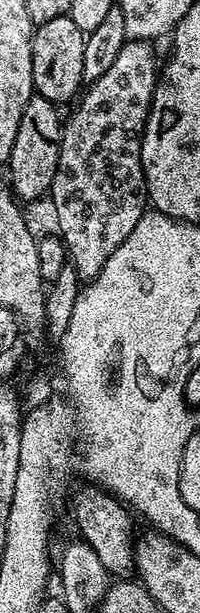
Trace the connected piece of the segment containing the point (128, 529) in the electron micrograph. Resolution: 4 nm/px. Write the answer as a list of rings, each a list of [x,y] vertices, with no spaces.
[[[81,483],[73,493],[73,517],[77,520],[80,540],[86,541],[99,555],[103,567],[107,567],[110,578],[125,579],[134,572],[133,547],[135,532],[133,533],[134,514],[112,493],[92,484]]]

